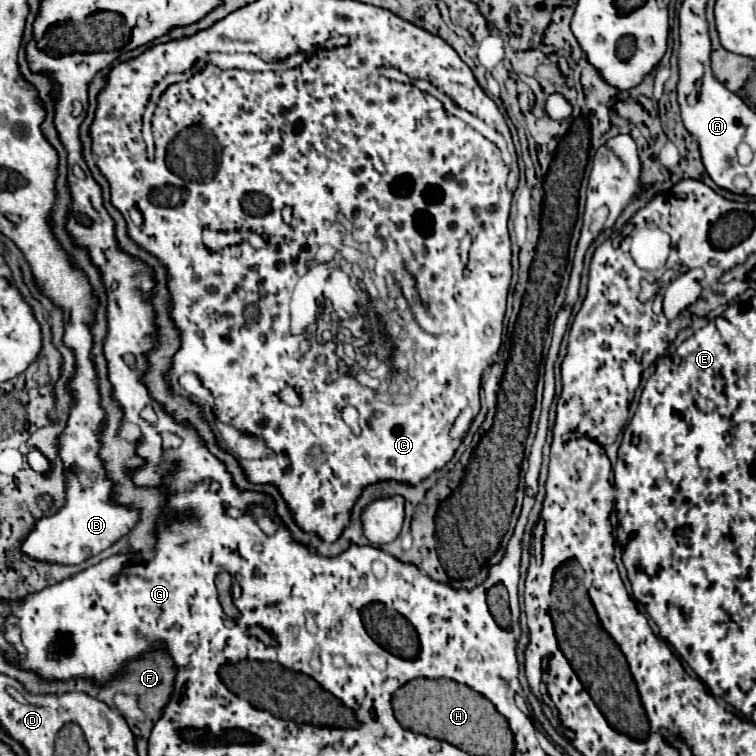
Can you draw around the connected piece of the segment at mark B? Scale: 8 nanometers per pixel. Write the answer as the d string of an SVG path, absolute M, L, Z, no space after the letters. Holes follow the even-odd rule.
M86 462L86 470L78 474L78 482L84 490L74 490L74 502L80 506L76 510L76 520L62 520L62 518L38 518L34 520L32 530L28 532L26 540L20 546L20 552L36 562L48 562L48 564L82 564L90 556L100 554L108 546L112 546L118 538L126 536L128 530L138 522L138 512L126 510L124 506L110 504L110 482L106 482L104 470L100 462ZM92 494L92 502L90 502Z

